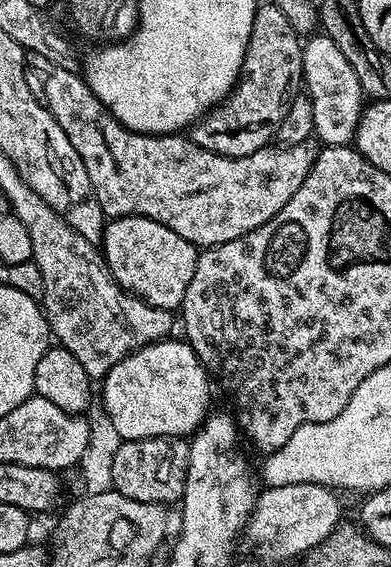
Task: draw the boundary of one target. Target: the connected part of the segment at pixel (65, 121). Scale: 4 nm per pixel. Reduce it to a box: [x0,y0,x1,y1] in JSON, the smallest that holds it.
[27,55,318,249]

